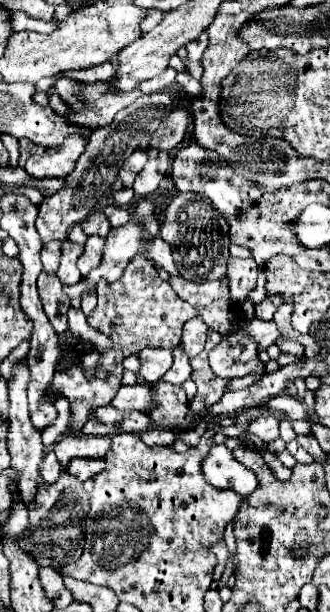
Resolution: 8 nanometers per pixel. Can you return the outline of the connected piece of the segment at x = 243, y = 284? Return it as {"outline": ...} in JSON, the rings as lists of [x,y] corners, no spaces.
{"outline":[[[252,257],[228,259],[228,279],[230,279],[232,301],[240,303],[248,297],[248,293],[256,287],[256,275],[258,275],[258,265],[256,261],[252,261]]]}

